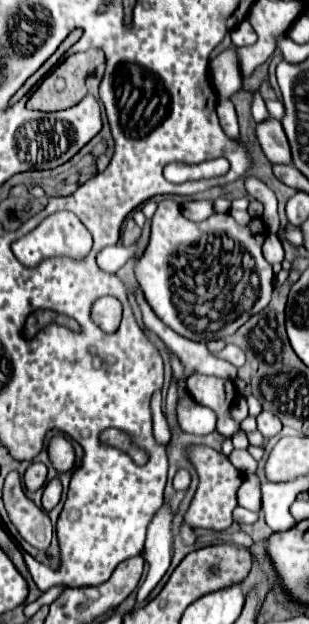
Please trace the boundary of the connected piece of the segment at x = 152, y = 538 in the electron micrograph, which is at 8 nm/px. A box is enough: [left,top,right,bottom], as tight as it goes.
[136,501,174,604]

